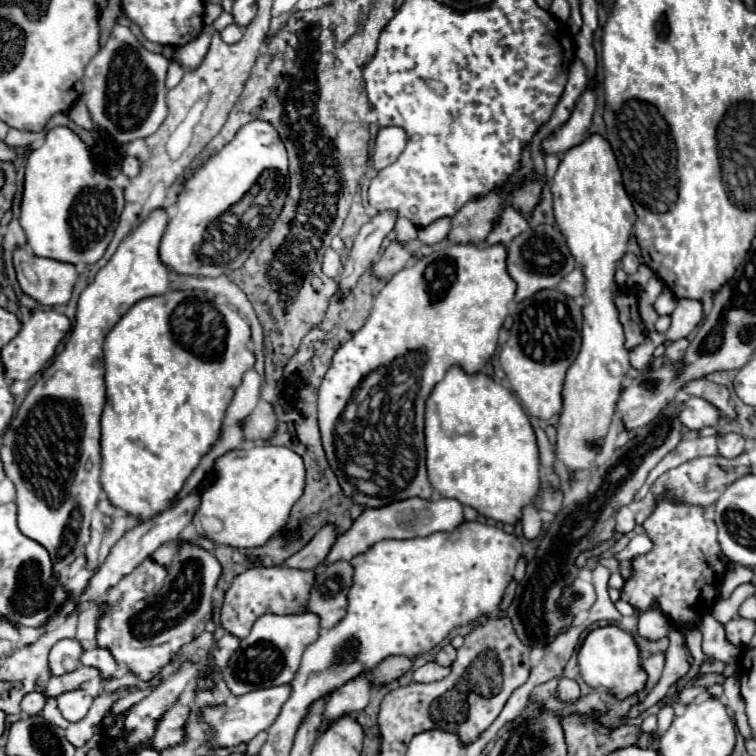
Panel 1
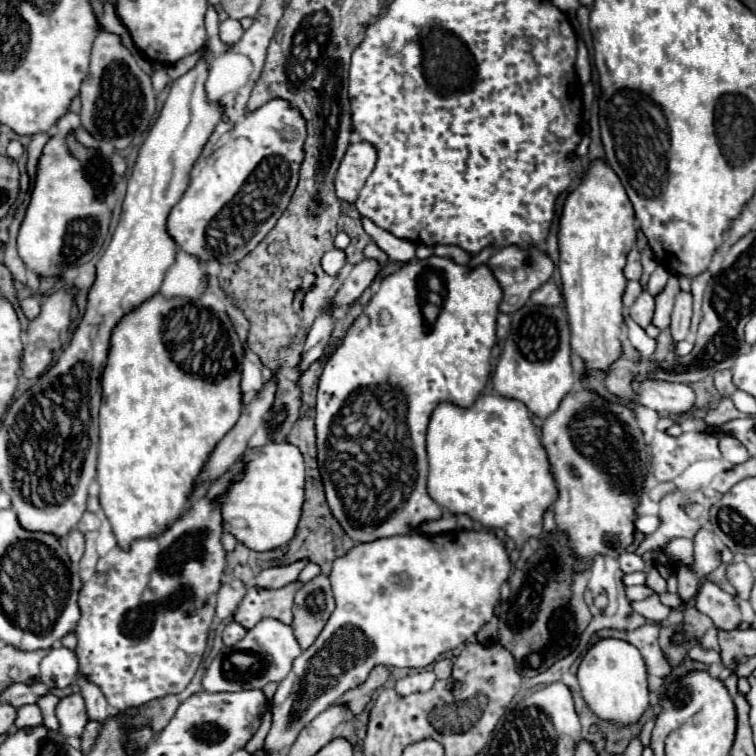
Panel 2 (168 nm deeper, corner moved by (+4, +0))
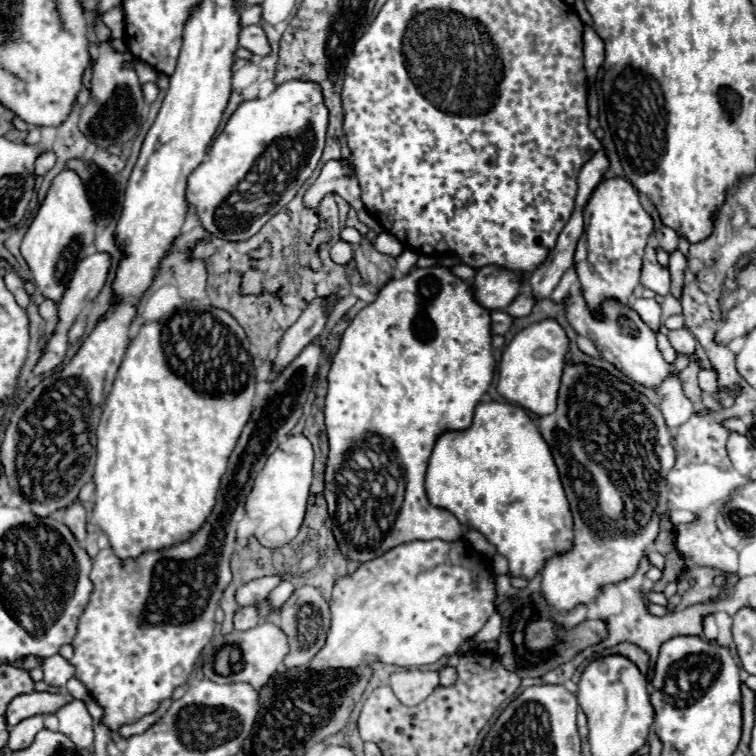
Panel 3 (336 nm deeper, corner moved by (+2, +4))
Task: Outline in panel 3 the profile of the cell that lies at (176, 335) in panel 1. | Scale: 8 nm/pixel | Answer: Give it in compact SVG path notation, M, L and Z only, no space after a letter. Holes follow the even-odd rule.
M184 307L184 309L176 311L172 317L168 317L168 319L162 319L162 321L148 323L148 325L142 325L142 327L140 327L138 335L130 341L130 345L128 345L128 349L126 349L126 355L124 355L124 361L122 361L122 365L120 365L120 369L118 369L118 375L116 375L114 387L112 387L112 391L110 391L108 397L106 397L106 405L104 405L104 411L102 411L102 417L100 417L100 425L98 425L98 429L96 429L96 437L98 437L98 443L96 443L98 459L96 459L96 469L94 469L96 501L94 501L94 511L92 511L90 523L92 523L94 527L102 529L102 533L106 533L112 551L114 551L122 561L126 561L126 559L136 559L136 557L140 557L140 555L144 555L144 553L148 553L148 551L168 549L168 547L172 547L172 545L178 545L180 541L188 541L188 537L192 537L192 533L196 533L196 529L200 529L200 525L204 525L204 521L208 519L208 515L212 513L212 509L214 509L214 505L216 505L216 495L218 495L218 491L220 491L222 475L226 473L228 457L230 457L232 449L236 447L236 441L238 441L238 437L240 437L240 433L242 433L242 429L244 429L244 425L246 425L248 419L250 419L250 413L252 413L252 401L254 401L254 383L256 383L256 381L254 381L254 365L252 365L252 355L250 355L250 341L248 341L244 329L236 323L236 319L234 319L230 313L222 311L222 309L216 309L216 307L204 307L204 309L200 311L200 309L194 309L194 307Z

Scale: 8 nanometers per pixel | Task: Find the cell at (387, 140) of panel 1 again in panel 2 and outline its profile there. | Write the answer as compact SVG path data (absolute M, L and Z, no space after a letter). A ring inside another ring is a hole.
M356 141L348 147L334 179L336 195L342 201L356 201L366 177L374 169L374 161L378 161L378 151L374 149L374 145L366 145L366 141Z

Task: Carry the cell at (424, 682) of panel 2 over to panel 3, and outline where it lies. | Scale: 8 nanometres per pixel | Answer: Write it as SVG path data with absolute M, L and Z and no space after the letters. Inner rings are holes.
M404 669L390 675L390 687L404 705L418 705L438 687L438 673L422 669Z

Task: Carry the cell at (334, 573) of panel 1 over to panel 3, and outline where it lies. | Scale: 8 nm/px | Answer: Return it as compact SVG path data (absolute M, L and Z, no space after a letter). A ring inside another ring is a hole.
M300 587L290 595L290 599L284 603L280 611L282 613L278 613L276 623L288 637L288 645L290 645L290 651L284 657L284 665L286 667L306 667L312 661L312 657L324 647L324 641L330 629L330 605L322 599L316 587Z

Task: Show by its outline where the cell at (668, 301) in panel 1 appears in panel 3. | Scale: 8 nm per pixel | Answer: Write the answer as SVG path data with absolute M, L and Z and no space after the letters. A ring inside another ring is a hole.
M636 299L632 303L632 309L642 317L642 321L654 331L658 333L660 325L662 325L662 309L654 299Z

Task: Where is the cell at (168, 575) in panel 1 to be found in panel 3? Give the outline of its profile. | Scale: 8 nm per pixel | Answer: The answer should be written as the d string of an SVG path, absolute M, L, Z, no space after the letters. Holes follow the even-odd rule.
M316 343L304 347L300 355L288 367L278 371L278 375L268 383L268 391L256 399L252 419L244 427L240 441L234 453L230 455L228 471L222 479L222 487L218 493L218 503L208 521L200 527L198 533L194 533L192 539L164 551L144 553L142 557L128 561L118 559L110 547L102 549L96 555L90 575L94 581L94 591L90 603L86 605L78 621L78 633L72 641L74 657L70 659L70 665L74 665L74 677L86 685L90 695L104 709L104 717L100 719L100 723L110 729L112 739L116 743L124 741L124 737L120 735L120 727L136 723L144 715L154 713L178 685L186 683L188 675L194 671L202 649L212 639L216 625L214 611L226 585L232 581L230 555L236 545L236 525L246 515L246 497L252 491L254 479L264 467L266 459L276 451L280 435L288 435L290 429L302 417L302 403L306 403L306 397L310 393L312 381L318 371L320 355L322 351Z

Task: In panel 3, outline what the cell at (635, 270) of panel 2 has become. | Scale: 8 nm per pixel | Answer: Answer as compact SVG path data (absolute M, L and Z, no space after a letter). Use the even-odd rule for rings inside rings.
M650 245L646 247L640 283L642 283L646 289L652 289L652 291L658 293L658 295L668 295L668 293L670 293L670 271L658 263L656 251L654 251L654 247L650 247Z

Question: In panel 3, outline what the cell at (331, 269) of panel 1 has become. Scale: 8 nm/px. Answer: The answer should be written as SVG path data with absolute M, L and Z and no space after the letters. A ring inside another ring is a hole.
M338 241L336 245L332 245L330 249L330 255L332 255L332 261L338 263L338 265L348 265L350 259L352 259L352 245L348 241Z

